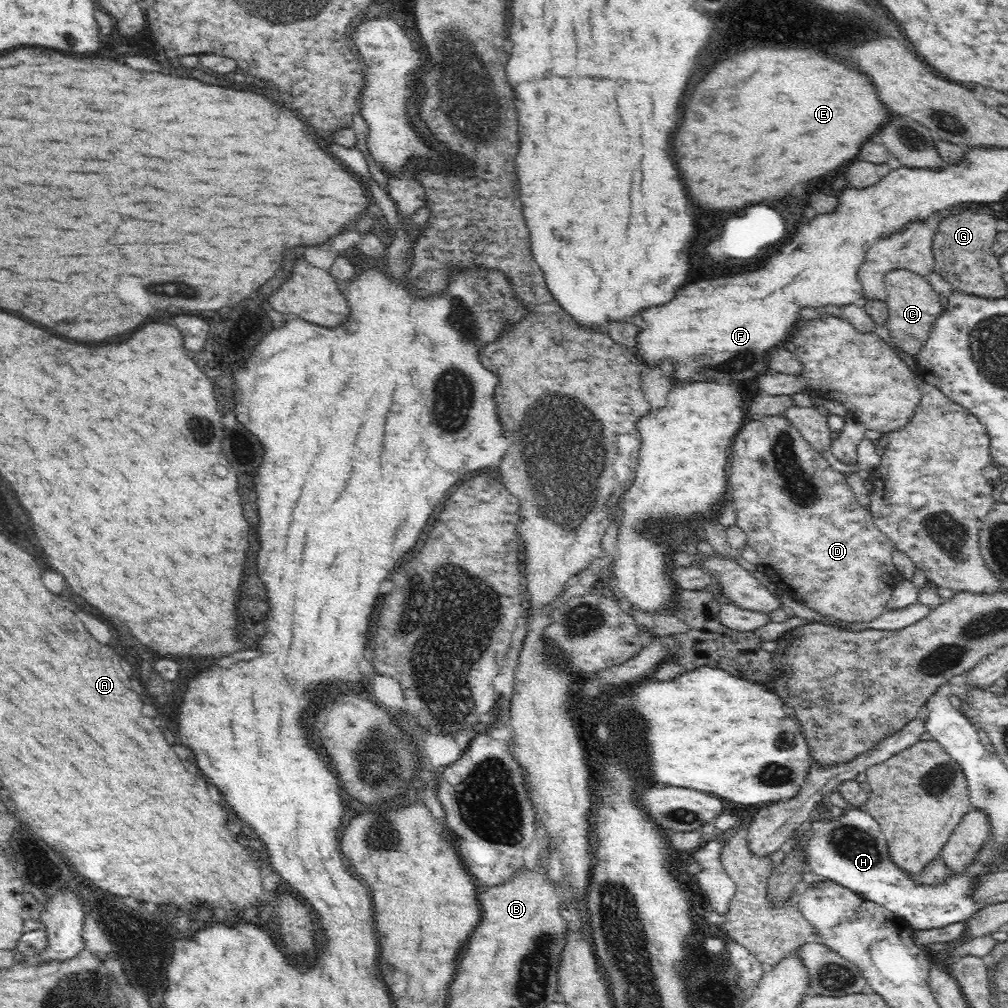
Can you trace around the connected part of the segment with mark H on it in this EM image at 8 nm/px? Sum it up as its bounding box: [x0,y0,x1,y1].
[791,805,980,930]

